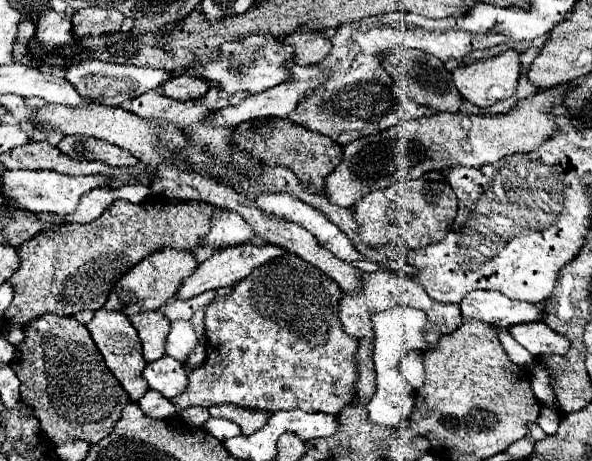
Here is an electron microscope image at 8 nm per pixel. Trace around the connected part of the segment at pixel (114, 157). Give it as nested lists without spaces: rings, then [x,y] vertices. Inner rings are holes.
[[[64,136],[58,148],[74,160],[100,160],[110,166],[134,166],[138,162],[138,158],[124,148],[86,136]]]

